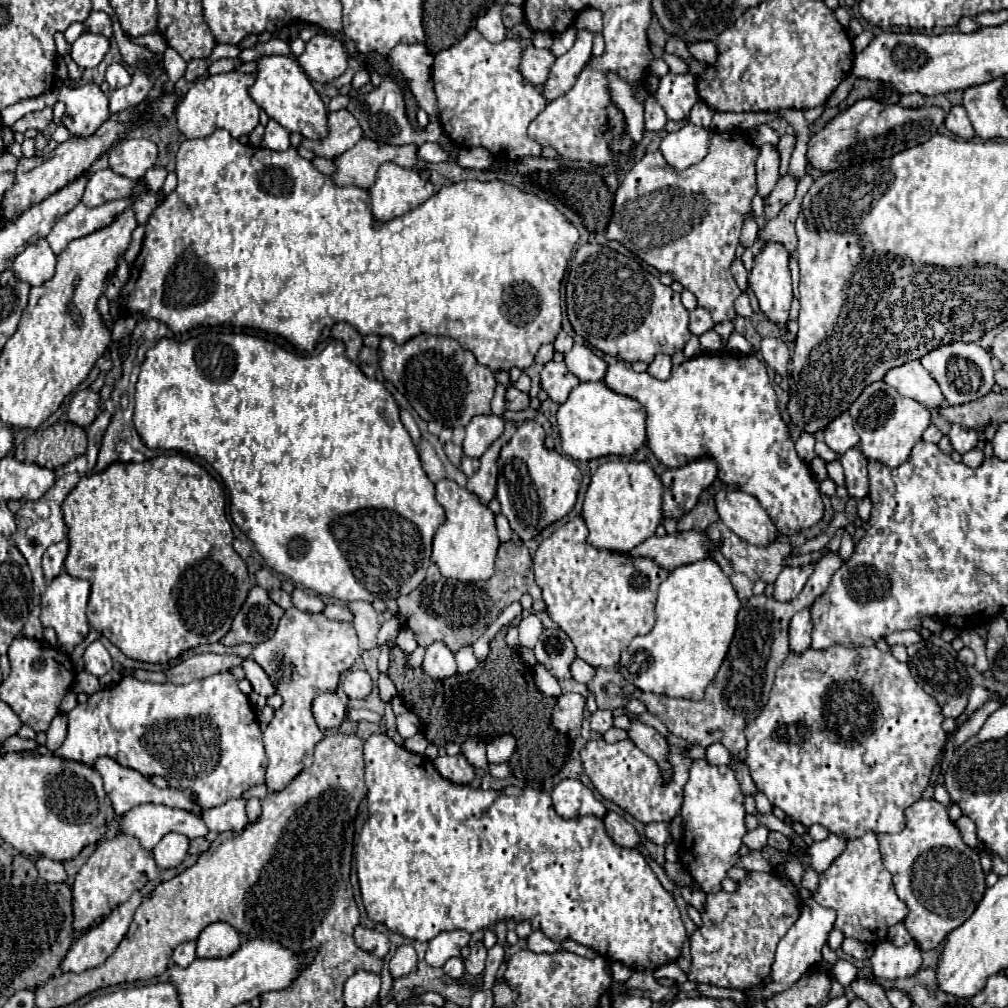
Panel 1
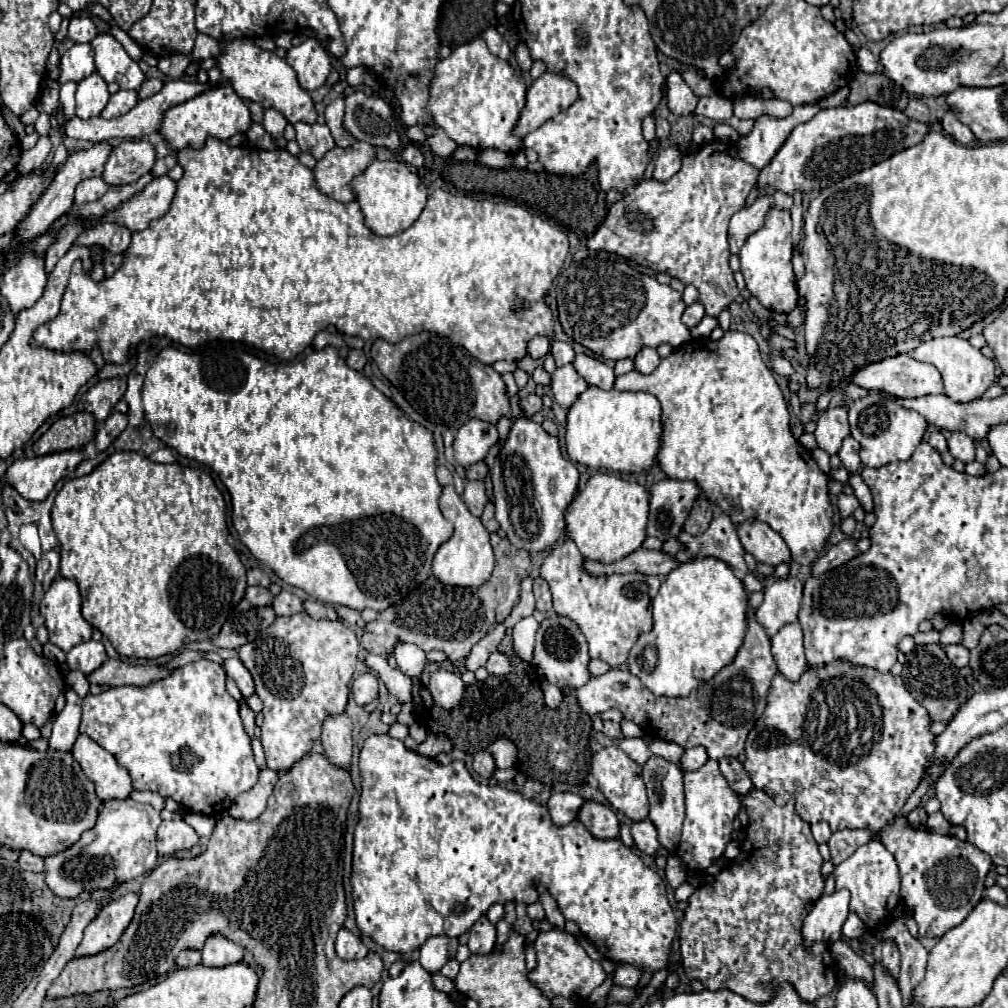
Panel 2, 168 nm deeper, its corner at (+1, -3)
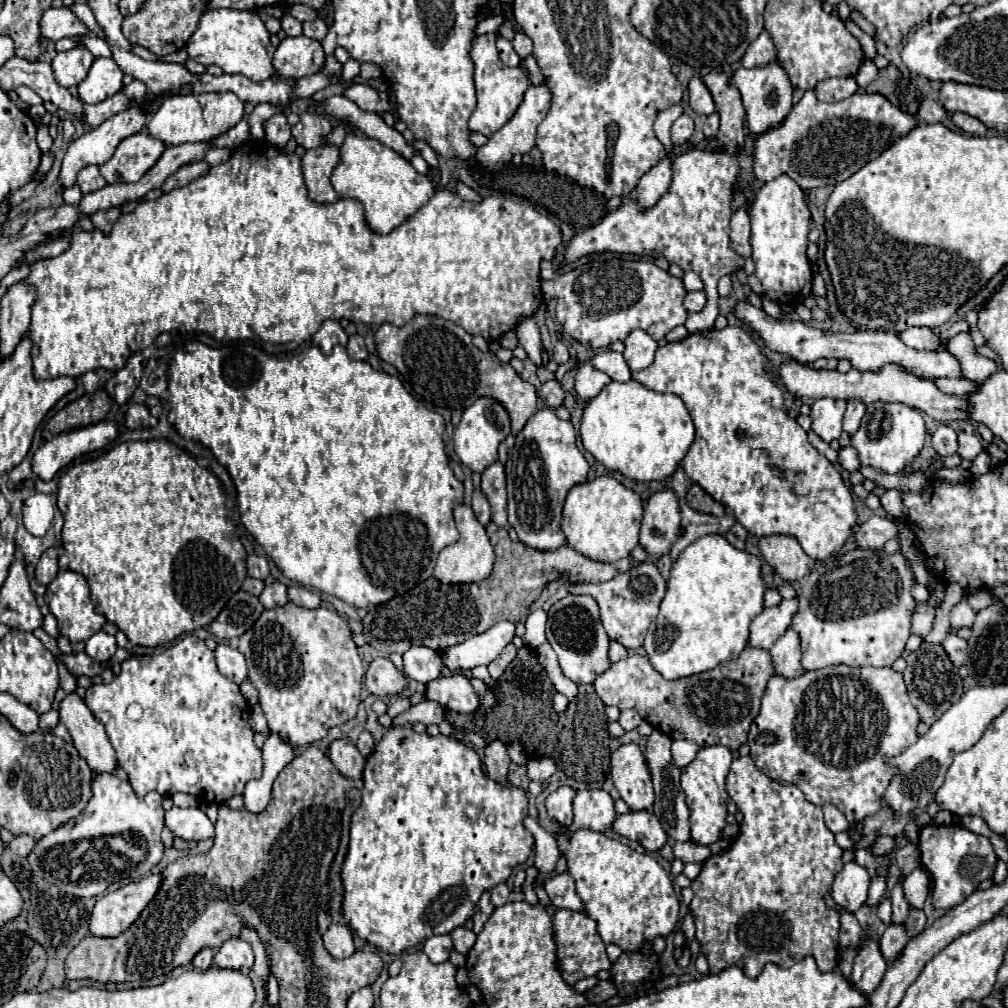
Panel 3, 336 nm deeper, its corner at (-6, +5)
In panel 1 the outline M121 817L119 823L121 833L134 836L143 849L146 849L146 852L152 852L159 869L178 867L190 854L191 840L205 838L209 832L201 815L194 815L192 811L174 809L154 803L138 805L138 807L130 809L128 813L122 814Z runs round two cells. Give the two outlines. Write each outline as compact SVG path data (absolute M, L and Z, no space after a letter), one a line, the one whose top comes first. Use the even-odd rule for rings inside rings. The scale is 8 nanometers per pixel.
M154 803L138 805L121 817L121 833L134 836L146 852L152 852L166 833L180 833L191 841L205 838L209 832L201 815Z
M166 833L152 850L159 869L178 867L190 854L190 840L180 833Z

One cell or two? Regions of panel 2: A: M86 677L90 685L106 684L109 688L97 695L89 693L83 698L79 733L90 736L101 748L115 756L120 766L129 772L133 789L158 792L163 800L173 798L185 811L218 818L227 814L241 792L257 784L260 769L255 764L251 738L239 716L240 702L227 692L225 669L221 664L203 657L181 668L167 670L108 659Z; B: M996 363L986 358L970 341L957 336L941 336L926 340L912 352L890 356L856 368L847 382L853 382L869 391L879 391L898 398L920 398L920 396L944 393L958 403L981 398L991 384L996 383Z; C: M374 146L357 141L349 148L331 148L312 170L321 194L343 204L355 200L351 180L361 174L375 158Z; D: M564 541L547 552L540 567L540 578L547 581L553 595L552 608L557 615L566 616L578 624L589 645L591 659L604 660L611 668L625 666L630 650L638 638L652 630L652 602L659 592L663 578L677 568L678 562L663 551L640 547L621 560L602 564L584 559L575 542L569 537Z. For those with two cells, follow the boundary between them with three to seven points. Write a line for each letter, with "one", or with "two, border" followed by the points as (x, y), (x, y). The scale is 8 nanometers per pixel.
A: two, border (173, 670), (169, 675), (144, 685), (123, 684), (109, 687)
B: two, border (910, 353), (912, 358), (930, 363), (936, 369), (942, 378), (944, 392)
C: one
D: two, border (584, 559), (581, 567), (591, 575), (609, 575), (636, 571), (654, 574), (662, 578)

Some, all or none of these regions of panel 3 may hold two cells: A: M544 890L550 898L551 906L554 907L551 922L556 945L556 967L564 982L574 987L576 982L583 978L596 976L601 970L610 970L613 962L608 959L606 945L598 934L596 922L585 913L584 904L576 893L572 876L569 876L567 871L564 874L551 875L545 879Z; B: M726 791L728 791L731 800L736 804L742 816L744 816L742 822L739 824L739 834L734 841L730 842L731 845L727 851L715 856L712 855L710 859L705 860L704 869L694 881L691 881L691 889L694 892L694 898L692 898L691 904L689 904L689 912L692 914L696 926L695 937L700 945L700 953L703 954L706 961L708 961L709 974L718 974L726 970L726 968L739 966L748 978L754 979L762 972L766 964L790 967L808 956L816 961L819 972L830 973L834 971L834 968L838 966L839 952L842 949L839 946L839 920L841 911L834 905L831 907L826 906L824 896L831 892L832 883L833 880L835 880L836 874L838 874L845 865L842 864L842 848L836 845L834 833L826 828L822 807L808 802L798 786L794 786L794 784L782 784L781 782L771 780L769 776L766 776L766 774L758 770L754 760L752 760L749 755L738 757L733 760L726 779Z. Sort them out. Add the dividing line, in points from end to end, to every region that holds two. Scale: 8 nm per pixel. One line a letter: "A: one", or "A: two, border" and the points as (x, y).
A: two, border (554, 909), (567, 908), (584, 913)
B: one

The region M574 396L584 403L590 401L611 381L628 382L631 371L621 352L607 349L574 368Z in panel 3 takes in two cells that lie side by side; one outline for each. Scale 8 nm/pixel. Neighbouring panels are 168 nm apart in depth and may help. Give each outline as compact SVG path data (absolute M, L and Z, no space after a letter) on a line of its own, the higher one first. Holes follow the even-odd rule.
M607 349L605 352L595 354L588 360L589 364L609 376L611 381L628 382L631 380L631 371L621 352Z
M583 360L574 369L573 393L577 399L584 403L590 401L597 393L600 393L600 389L604 388L605 384L611 382L607 374L594 368L588 360Z

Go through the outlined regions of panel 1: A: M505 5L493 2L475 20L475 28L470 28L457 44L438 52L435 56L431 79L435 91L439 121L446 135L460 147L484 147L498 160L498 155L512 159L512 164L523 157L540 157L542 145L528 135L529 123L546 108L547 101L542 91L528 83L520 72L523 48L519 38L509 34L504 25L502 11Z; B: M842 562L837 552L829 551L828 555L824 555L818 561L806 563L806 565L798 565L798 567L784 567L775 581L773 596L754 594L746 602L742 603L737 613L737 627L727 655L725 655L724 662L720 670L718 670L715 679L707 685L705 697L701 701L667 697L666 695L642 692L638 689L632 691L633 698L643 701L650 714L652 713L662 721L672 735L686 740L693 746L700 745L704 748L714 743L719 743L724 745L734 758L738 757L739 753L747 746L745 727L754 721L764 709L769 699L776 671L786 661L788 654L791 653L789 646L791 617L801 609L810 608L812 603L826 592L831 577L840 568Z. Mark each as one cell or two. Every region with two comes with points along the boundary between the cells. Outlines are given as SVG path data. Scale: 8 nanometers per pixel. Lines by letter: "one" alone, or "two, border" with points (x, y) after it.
A: two, border (474, 28), (492, 42), (497, 42), (509, 34)
B: two, border (815, 562), (813, 571), (801, 591), (792, 599), (778, 600), (773, 595)

